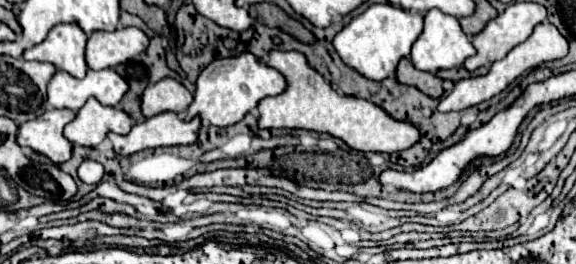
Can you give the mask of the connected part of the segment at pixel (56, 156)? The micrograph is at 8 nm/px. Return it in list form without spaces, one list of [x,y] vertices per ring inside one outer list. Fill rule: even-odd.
[[[52,109],[32,121],[26,121],[20,125],[18,145],[46,155],[56,165],[66,163],[72,157],[72,143],[62,135],[62,129],[74,119],[74,115],[76,113],[70,109]]]

